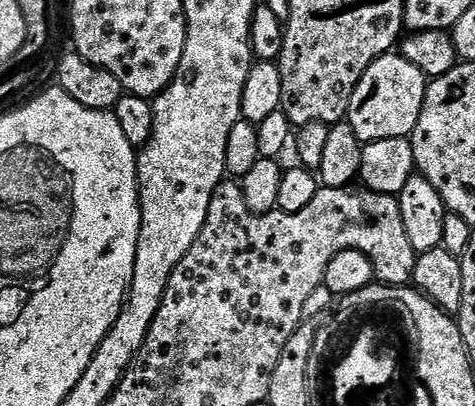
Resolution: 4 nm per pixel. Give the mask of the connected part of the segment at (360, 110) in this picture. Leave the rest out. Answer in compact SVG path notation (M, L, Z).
M390 51L371 63L350 99L346 122L360 142L390 137L408 138L421 115L428 78L401 53Z

